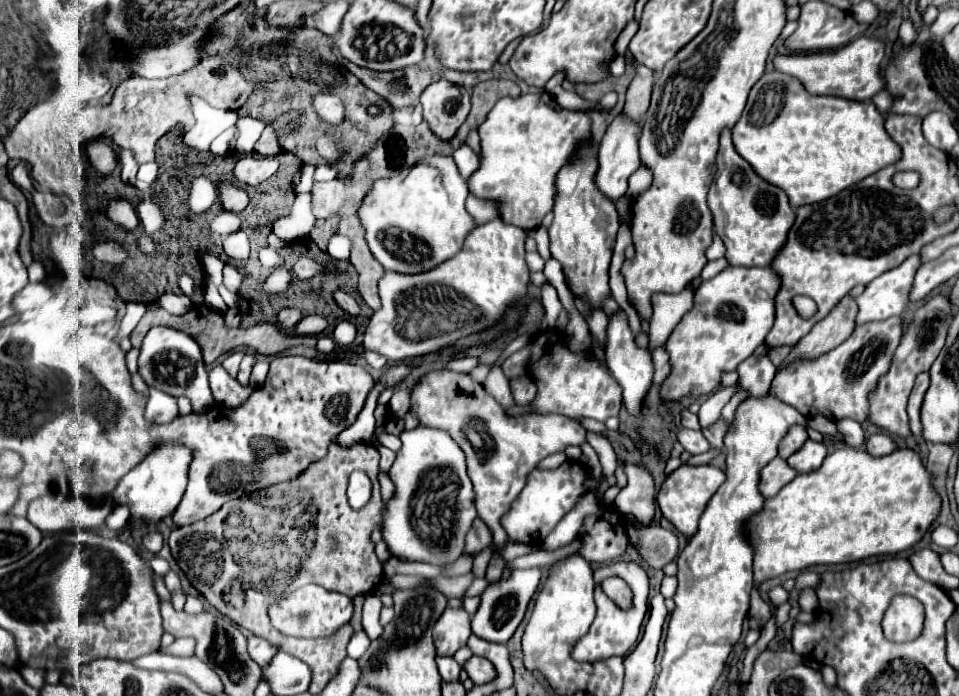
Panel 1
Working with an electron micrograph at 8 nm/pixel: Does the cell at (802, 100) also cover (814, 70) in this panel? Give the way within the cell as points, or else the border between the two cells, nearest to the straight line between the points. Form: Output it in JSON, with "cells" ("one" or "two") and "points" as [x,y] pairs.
{"cells":"two","points":[[775,70],[798,78],[803,83],[803,86],[814,95],[843,97],[854,101],[873,100]]}

